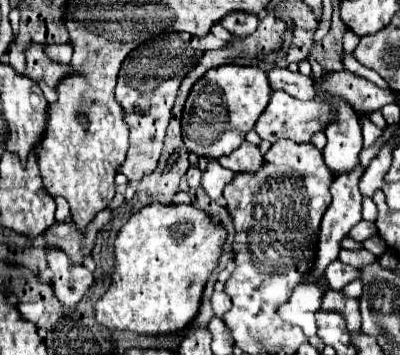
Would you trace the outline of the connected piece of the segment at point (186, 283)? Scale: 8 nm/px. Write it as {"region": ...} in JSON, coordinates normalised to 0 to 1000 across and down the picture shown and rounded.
{"region":[[[373,575],[338,597],[303,642],[288,676],[288,772],[273,817],[243,851],[238,879],[248,913],[288,930],[328,930],[348,941],[423,941],[458,930],[488,896],[518,789],[548,744],[568,654],[483,575]]]}

